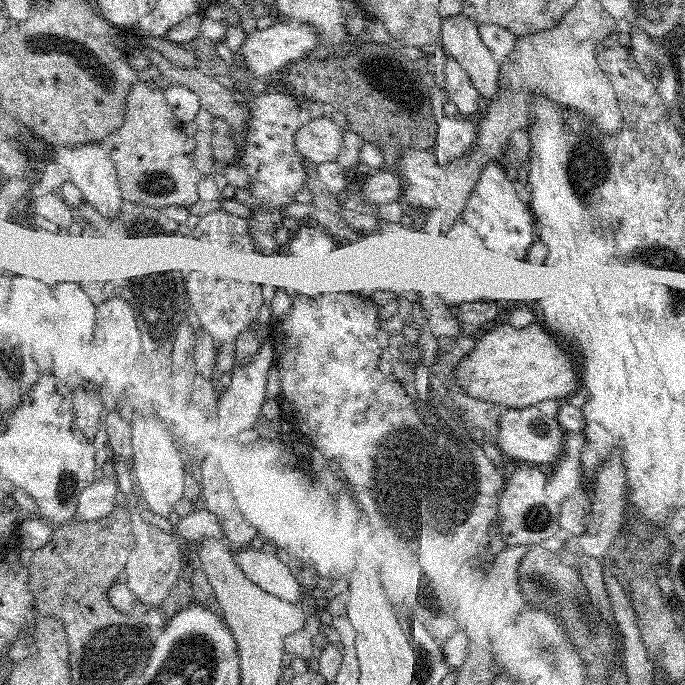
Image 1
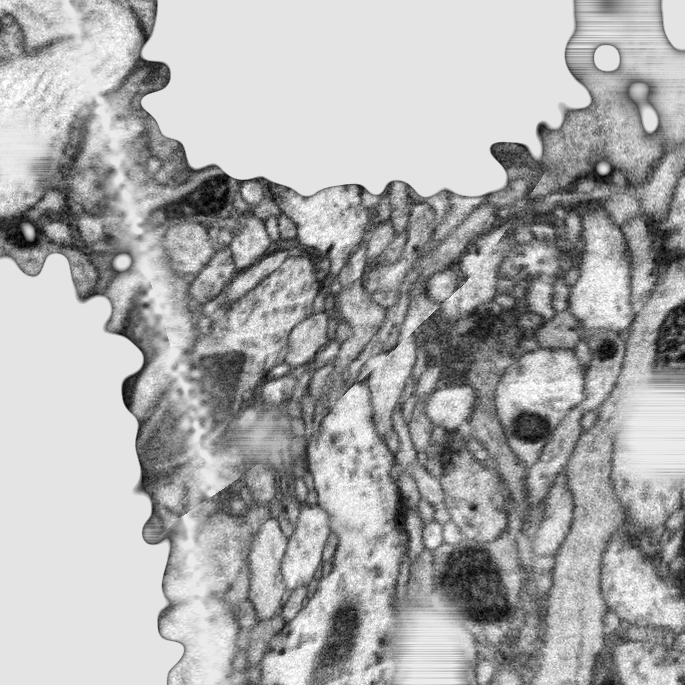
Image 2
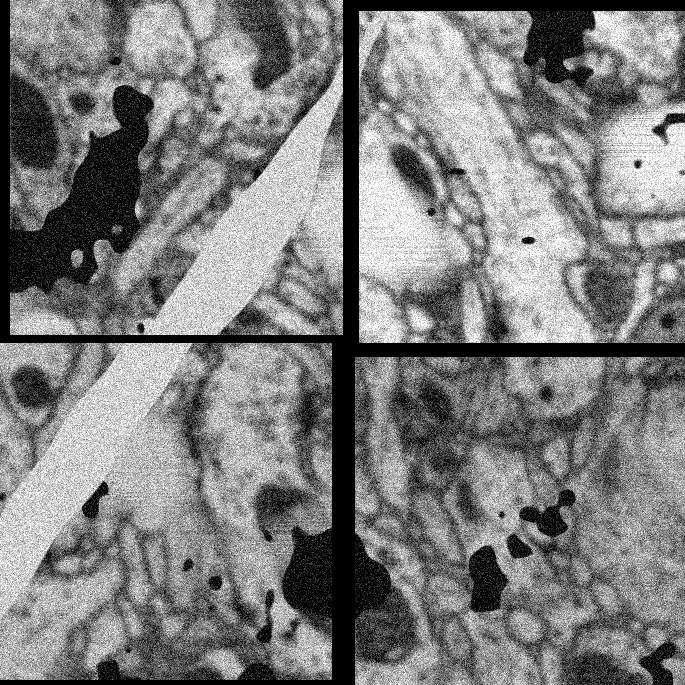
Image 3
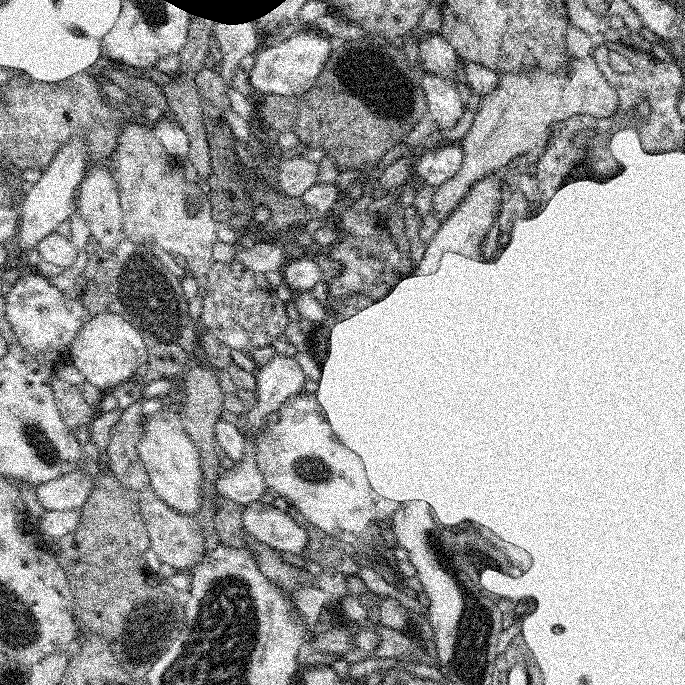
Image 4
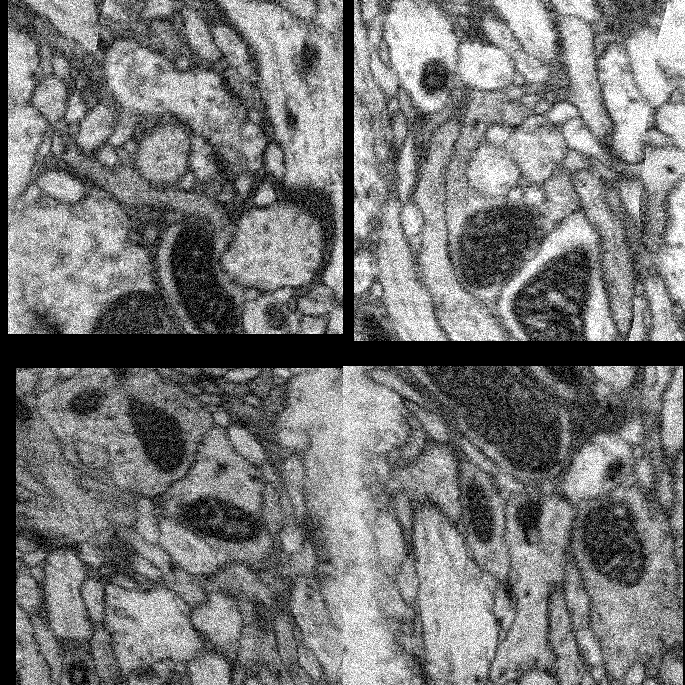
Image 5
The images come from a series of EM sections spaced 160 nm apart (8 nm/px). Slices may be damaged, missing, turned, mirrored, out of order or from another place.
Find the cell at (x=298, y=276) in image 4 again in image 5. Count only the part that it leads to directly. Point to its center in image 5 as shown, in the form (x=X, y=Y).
(x=65, y=185)

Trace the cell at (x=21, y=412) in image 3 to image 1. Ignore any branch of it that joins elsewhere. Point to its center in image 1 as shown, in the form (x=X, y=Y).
(x=42, y=446)

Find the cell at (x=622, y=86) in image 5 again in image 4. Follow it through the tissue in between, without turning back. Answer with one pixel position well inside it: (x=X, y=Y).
(x=232, y=438)

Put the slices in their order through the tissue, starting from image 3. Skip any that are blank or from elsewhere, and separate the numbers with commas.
3, 2, 5, 1, 4

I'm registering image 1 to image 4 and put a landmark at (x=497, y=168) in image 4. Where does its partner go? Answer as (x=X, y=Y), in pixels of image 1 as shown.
(x=514, y=152)

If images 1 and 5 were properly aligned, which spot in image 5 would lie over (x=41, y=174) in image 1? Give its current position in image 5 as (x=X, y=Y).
(x=113, y=522)

